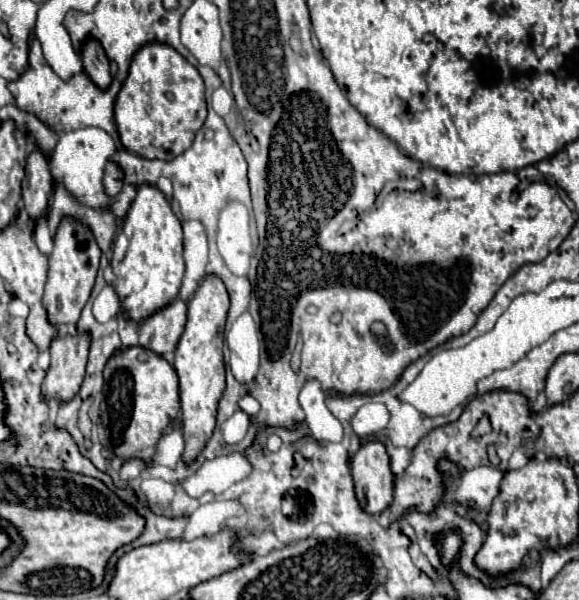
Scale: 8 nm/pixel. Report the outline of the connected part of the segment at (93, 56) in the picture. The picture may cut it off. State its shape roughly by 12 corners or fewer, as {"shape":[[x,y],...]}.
{"shape":[[97,41],[81,51],[83,69],[99,87],[111,85],[109,59]]}

